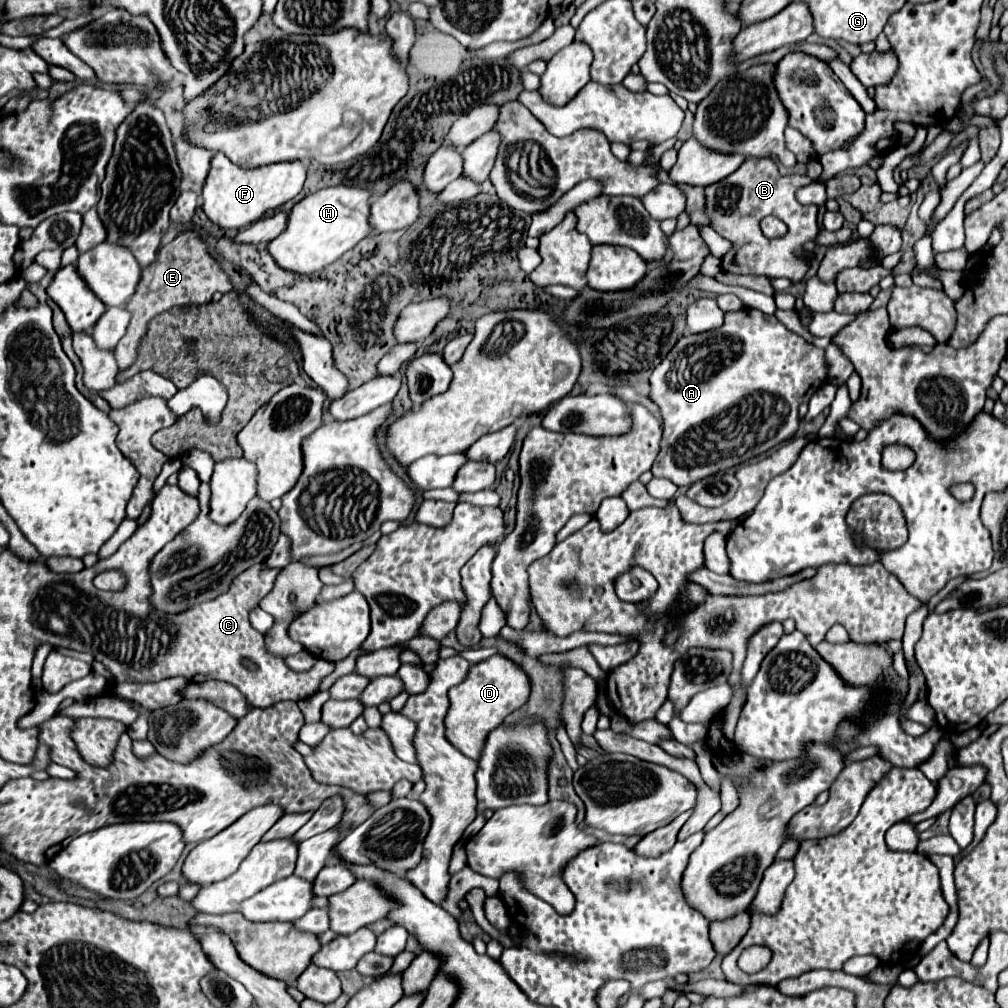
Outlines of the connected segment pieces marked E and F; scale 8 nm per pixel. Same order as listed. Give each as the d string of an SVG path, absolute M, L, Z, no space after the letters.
M191 230L179 234L171 244L163 246L157 254L157 260L143 270L141 280L137 284L137 290L125 306L131 312L131 322L127 326L127 334L113 348L113 354L115 354L115 360L117 360L119 368L127 368L127 366L133 364L133 360L137 356L137 344L143 338L143 334L147 330L147 324L153 316L157 316L165 310L171 310L175 306L203 306L203 304L209 304L211 296L213 296L212 301L217 302L222 297L220 292L225 294L229 290L231 290L229 278L221 270L221 266L211 258L211 254L207 252L207 244L201 242L197 238L197 234L191 232Z
M215 154L201 194L203 210L213 224L221 228L241 230L259 220L265 212L275 210L285 202L293 200L301 192L303 184L305 184L305 166L299 160L269 164L257 170L243 170L233 162L229 162L225 154Z

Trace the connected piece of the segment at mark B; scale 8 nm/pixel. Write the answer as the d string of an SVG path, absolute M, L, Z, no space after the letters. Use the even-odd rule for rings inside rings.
M763 158L759 162L747 160L731 176L707 186L705 212L711 222L709 226L719 236L731 242L731 250L721 258L721 270L731 274L763 274L769 278L791 278L793 284L803 280L815 256L811 250L805 250L805 244L815 242L819 234L819 208L799 204L795 192L811 182L813 180L809 176L781 176L777 164L771 158ZM765 216L777 216L779 220L783 220L789 228L787 234L777 240L765 238L759 228L759 222ZM799 252L803 252L803 258L809 260L803 262L803 258L799 258Z

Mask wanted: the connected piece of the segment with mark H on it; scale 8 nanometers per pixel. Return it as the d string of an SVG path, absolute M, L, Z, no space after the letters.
M331 186L297 202L283 234L269 242L269 254L277 266L295 274L313 274L341 258L359 240L369 236L369 192L357 186Z

